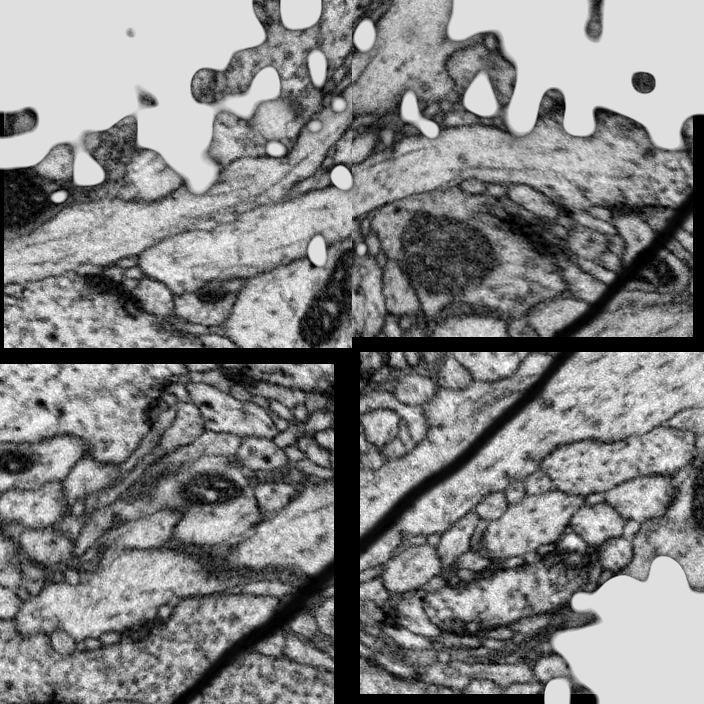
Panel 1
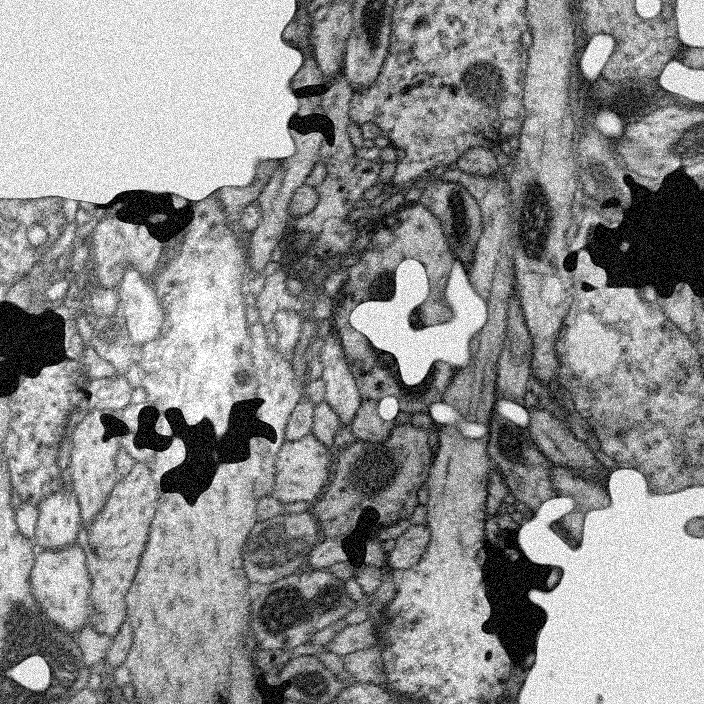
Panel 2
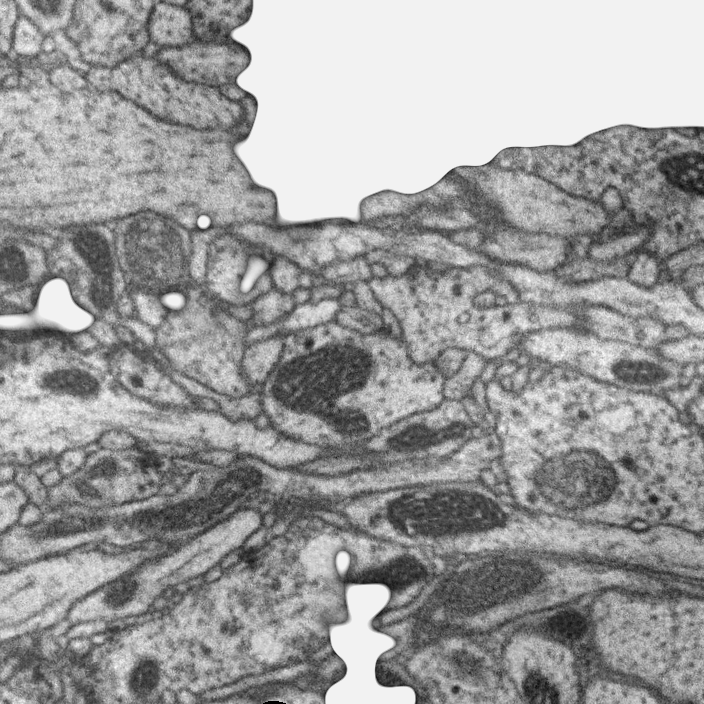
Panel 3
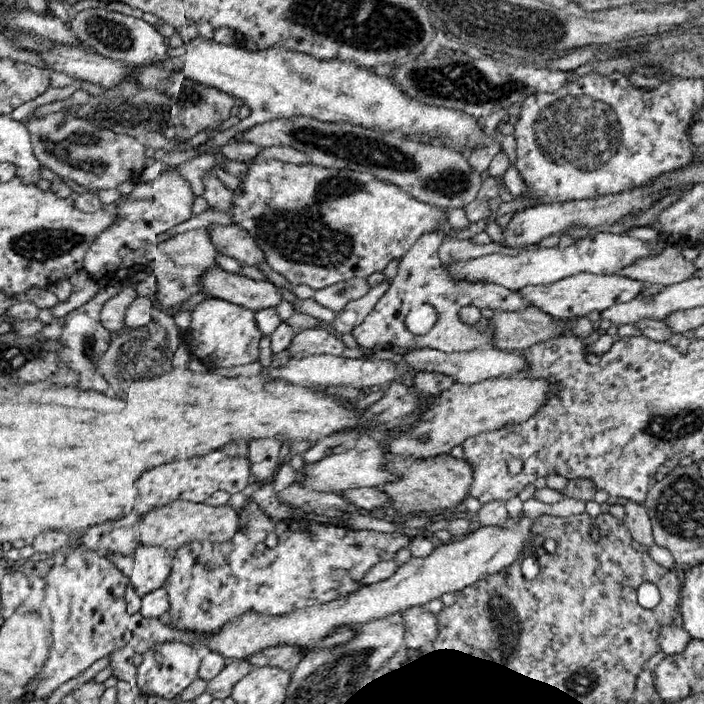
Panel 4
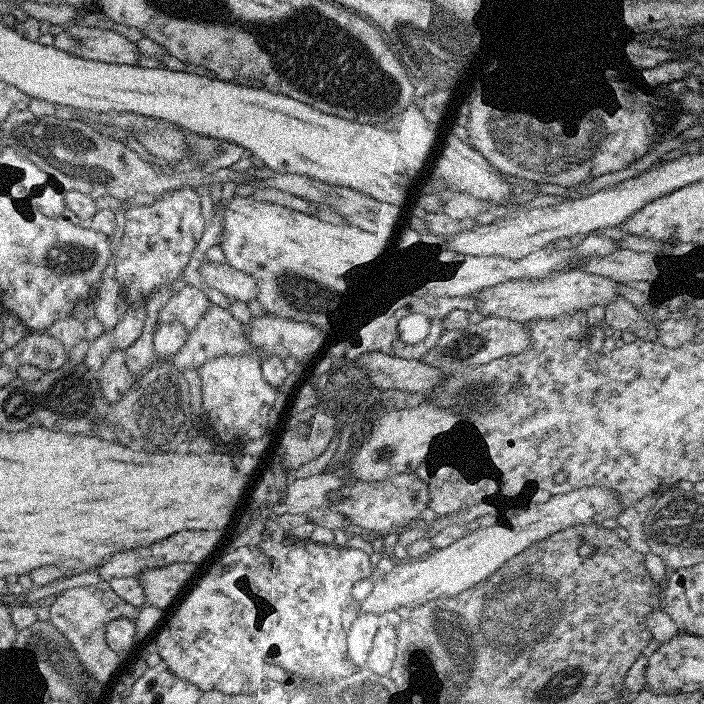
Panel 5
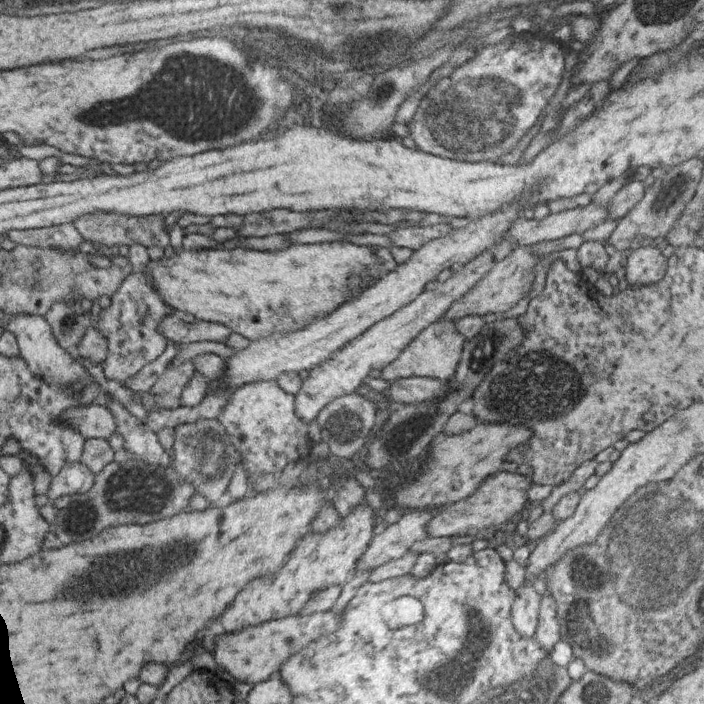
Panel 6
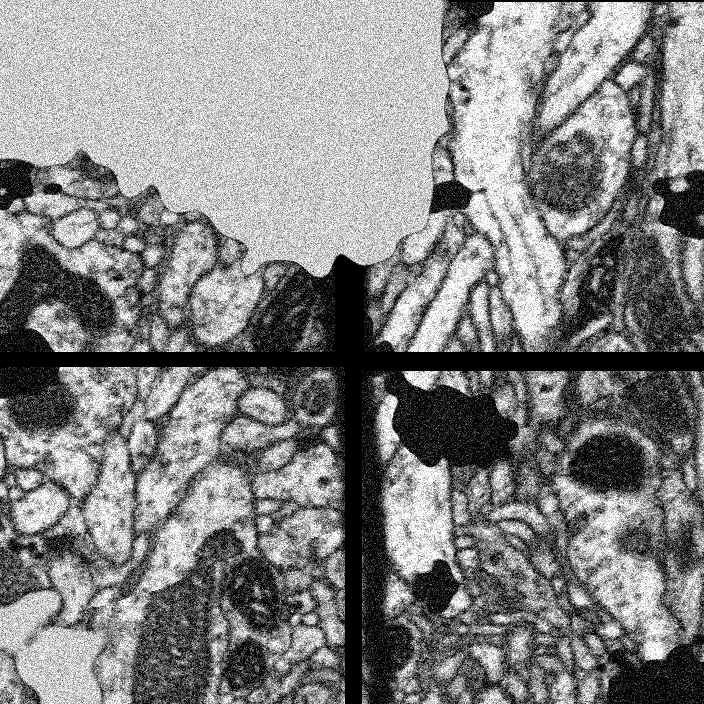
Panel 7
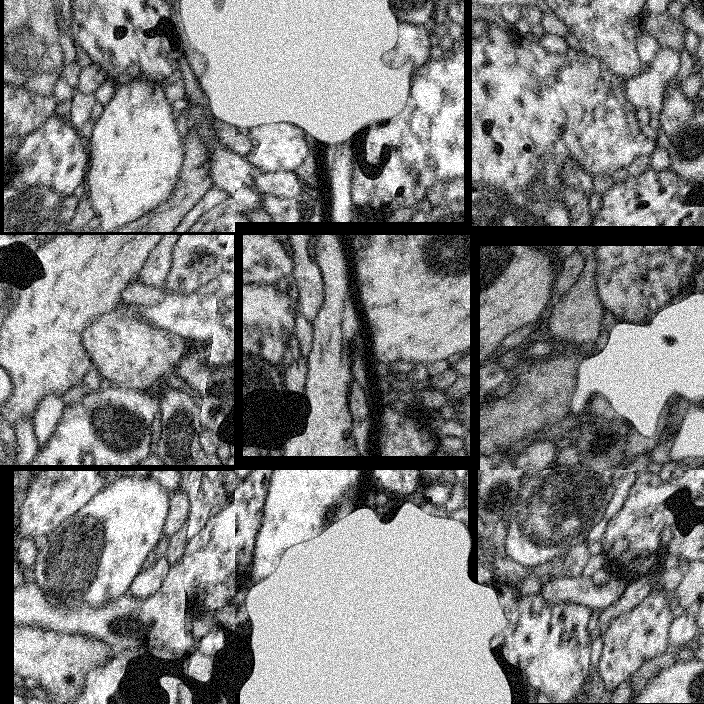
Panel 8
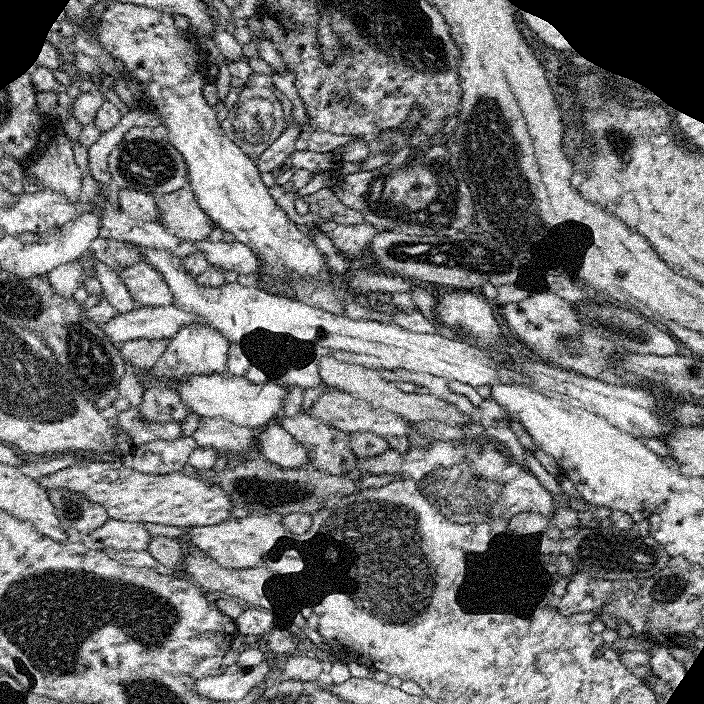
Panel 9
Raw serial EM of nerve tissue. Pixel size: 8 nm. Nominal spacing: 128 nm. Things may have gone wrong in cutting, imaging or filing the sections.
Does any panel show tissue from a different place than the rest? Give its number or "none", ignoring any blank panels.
8

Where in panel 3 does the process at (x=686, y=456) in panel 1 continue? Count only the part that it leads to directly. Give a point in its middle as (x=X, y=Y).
(x=147, y=81)

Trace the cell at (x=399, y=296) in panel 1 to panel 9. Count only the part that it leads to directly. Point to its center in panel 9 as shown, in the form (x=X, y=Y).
(x=179, y=213)

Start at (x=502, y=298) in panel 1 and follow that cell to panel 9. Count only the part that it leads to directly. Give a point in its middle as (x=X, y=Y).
(x=145, y=286)

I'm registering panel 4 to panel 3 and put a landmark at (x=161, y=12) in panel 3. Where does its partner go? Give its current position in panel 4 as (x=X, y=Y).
(x=149, y=584)

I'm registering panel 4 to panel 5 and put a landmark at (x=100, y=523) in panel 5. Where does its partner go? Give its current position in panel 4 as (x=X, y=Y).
(x=93, y=475)

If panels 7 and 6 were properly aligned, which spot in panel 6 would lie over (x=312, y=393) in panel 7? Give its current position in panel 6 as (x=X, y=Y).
(x=341, y=431)

